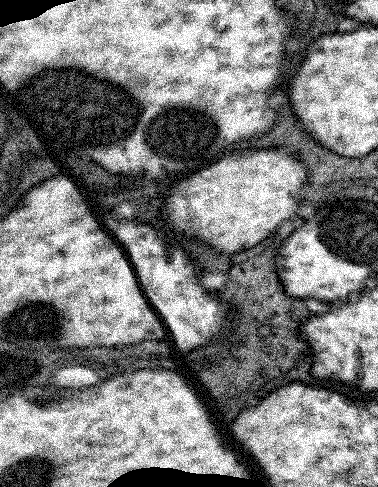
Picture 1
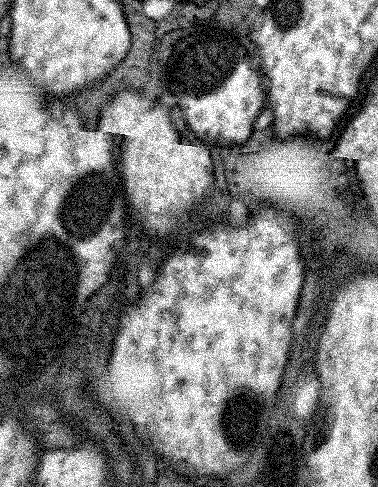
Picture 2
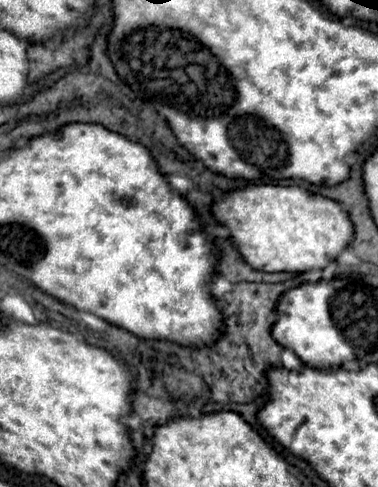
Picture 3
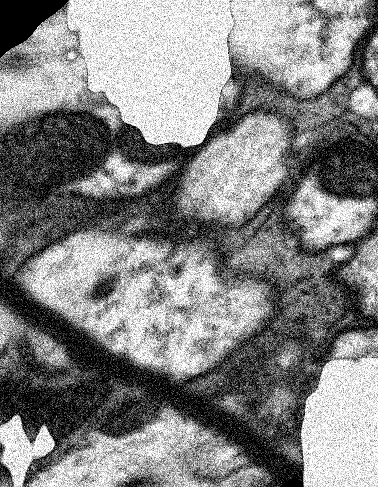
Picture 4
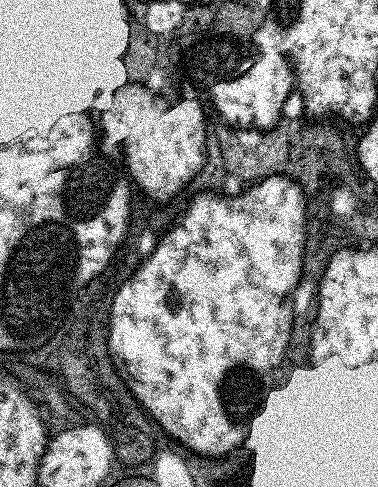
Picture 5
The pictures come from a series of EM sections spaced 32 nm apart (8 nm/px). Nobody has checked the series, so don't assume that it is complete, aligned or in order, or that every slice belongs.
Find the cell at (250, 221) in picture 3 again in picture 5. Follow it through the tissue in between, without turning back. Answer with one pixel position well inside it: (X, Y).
(164, 138)

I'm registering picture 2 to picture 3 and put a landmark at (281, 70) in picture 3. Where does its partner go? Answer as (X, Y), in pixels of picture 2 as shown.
(13, 197)

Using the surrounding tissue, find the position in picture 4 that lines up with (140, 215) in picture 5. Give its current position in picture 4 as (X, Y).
(162, 198)

